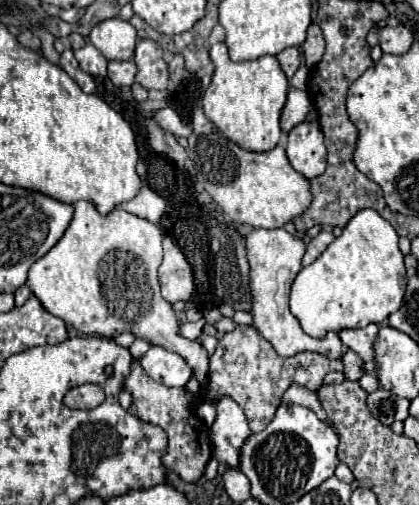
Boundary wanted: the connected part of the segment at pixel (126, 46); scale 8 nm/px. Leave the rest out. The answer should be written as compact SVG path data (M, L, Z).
M119 17L105 19L89 33L89 41L105 55L105 59L131 59L137 45L137 31L129 21Z

